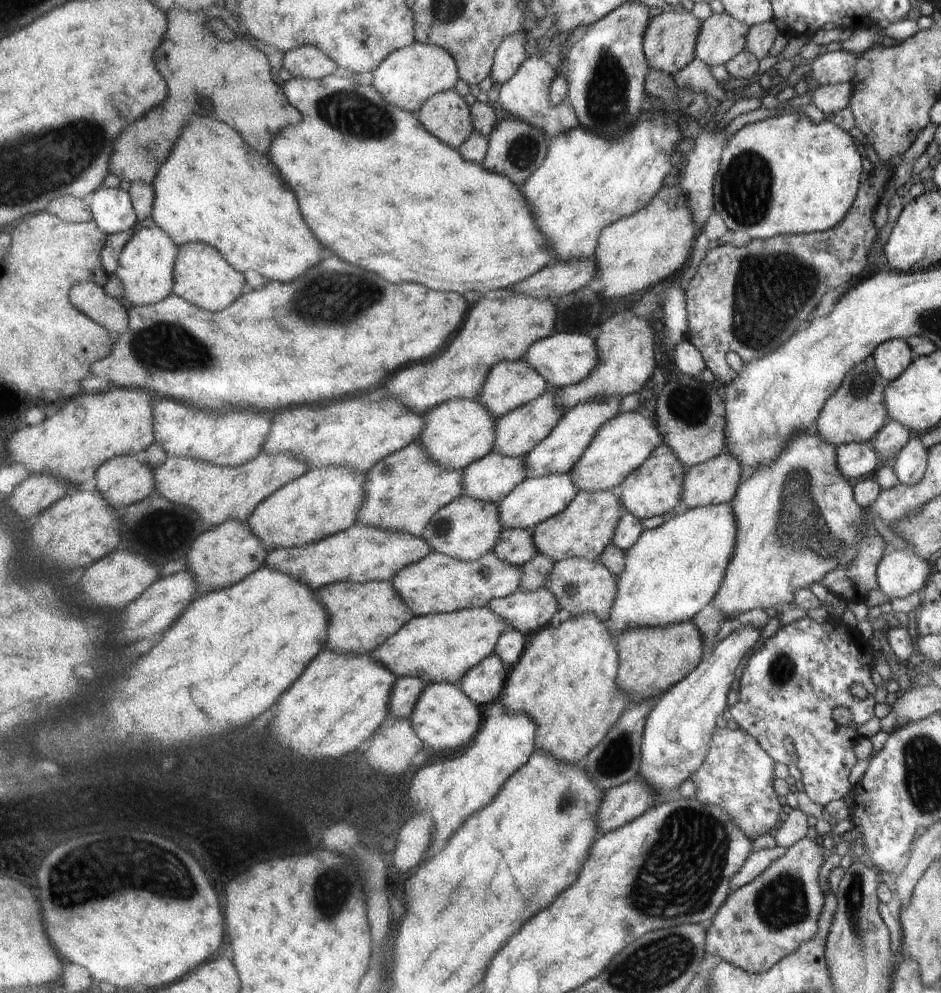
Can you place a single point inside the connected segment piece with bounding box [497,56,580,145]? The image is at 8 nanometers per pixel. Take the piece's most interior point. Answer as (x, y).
(527, 96)

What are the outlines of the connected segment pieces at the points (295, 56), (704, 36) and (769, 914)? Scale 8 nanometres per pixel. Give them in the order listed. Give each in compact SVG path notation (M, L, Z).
M303 46L285 54L285 67L296 78L323 80L334 75L339 66L323 50Z
M712 13L703 21L695 56L707 66L723 65L743 51L750 26L737 22L727 13Z
M808 837L795 842L783 856L771 862L755 880L727 896L706 931L703 952L718 956L747 974L763 974L801 942L811 940L824 903L819 888L819 869L827 852Z

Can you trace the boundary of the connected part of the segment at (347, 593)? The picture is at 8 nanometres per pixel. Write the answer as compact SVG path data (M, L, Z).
M392 580L365 584L340 582L321 588L316 595L329 615L327 648L337 654L371 655L380 644L384 645L415 617L406 600L397 592Z

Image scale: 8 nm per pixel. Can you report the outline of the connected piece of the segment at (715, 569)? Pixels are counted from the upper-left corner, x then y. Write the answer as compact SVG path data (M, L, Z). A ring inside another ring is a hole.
M729 503L688 510L680 516L669 517L659 528L644 531L639 542L626 551L625 572L617 576L617 599L607 623L615 644L618 645L619 636L631 628L665 628L693 621L699 612L703 612L725 578L727 564L734 552L736 535L737 525Z

